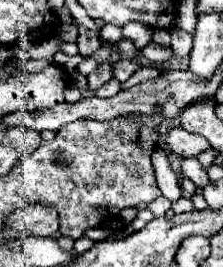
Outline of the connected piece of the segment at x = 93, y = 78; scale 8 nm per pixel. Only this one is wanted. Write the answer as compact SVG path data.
M100 63L98 69L88 75L88 89L90 89L90 91L96 91L96 89L102 87L104 83L108 83L108 79L112 77L112 69L110 69L110 67L112 67L110 63Z

